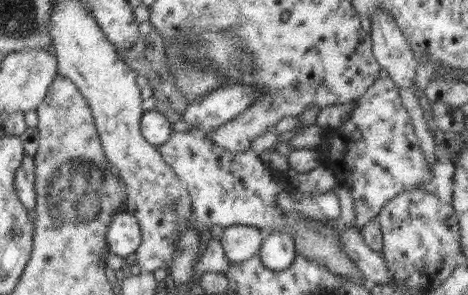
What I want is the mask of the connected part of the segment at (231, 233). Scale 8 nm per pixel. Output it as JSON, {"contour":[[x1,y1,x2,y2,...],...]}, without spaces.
{"contour":[[233,225,227,227,220,239,225,256,231,263,238,263,257,255,264,237,254,226]]}

